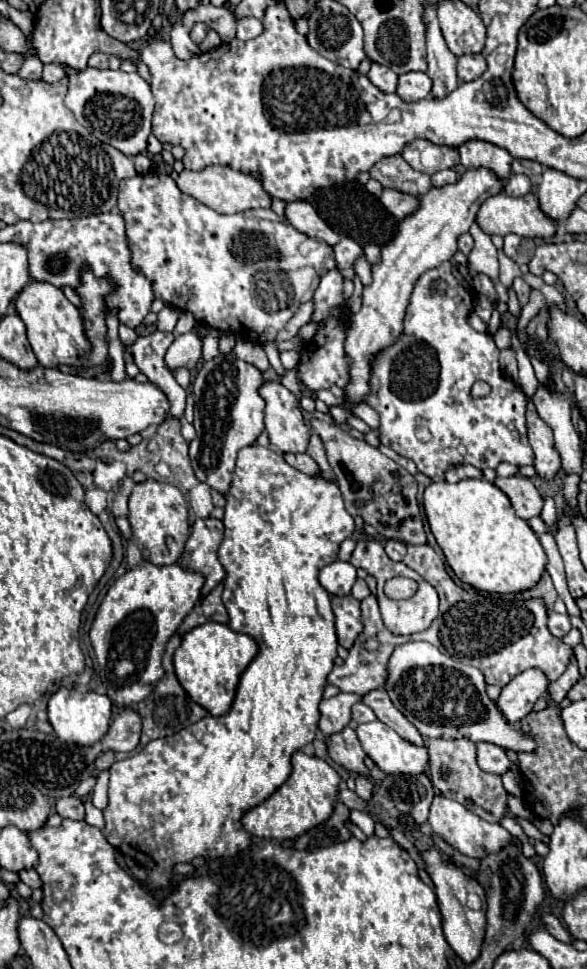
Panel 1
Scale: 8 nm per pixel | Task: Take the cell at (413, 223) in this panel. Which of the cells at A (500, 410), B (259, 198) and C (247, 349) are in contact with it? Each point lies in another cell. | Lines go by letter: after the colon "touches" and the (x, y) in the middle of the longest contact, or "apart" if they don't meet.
A: touches (402, 324)
B: apart
C: apart

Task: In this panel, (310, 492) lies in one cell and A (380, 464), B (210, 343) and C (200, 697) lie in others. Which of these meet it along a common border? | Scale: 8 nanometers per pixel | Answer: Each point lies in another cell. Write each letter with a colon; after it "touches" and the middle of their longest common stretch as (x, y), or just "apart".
A: touches (343, 499)
B: apart
C: touches (243, 672)

